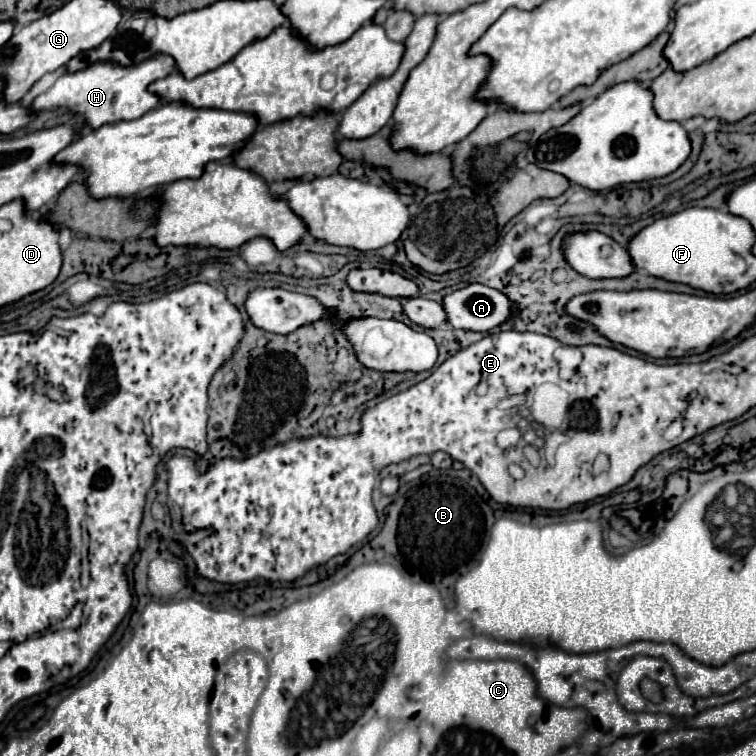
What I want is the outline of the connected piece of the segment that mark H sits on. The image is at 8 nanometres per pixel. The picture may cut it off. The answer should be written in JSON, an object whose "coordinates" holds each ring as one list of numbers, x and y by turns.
{"coordinates":[[157,55,133,67,117,67,115,63,95,63,85,71,59,77,49,91,33,99,29,111,39,115,45,111,57,111,65,107,73,115,79,115,83,123,91,129,97,129,105,123,119,123,121,119,137,119,137,115,145,115,145,111,151,111,159,105,157,95,149,93,147,85,169,75,173,69,175,63,169,55]]}

